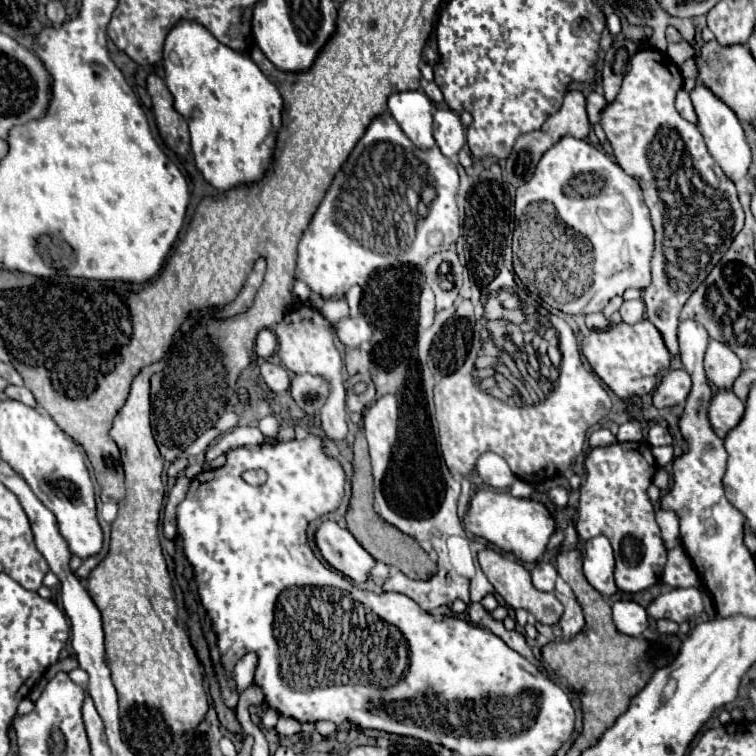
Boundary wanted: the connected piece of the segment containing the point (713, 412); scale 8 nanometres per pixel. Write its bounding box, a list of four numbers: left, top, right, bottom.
[709,392,745,438]

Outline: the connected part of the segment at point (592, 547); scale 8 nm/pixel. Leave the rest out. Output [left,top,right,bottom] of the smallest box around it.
[583,536,617,598]

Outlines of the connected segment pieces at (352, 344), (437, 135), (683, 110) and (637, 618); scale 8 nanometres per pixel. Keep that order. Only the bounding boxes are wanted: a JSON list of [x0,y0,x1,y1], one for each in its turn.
[[335,316,371,348],[433,108,465,158],[677,90,697,124],[613,600,649,636]]

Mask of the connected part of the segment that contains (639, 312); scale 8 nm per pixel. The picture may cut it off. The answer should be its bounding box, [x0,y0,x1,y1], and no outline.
[619,300,645,324]

